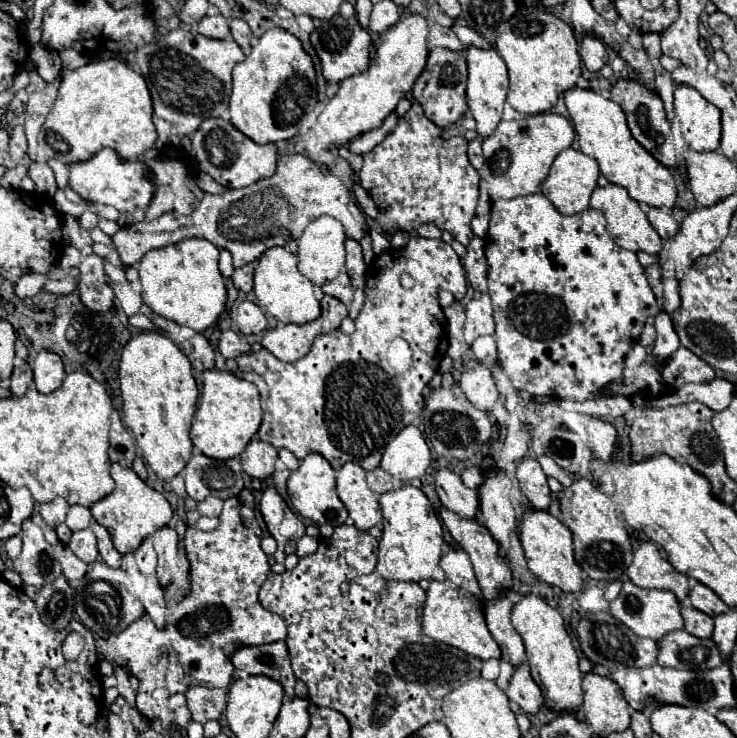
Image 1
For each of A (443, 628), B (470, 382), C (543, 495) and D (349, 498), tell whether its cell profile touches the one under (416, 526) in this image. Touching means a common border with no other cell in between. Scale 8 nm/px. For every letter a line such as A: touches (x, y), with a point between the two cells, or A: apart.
A: touches (443, 572)
B: apart
C: apart
D: touches (381, 508)

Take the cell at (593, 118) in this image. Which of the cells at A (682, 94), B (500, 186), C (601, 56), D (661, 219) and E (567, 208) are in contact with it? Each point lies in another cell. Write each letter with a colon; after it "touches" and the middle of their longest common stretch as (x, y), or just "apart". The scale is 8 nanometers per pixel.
A: apart
B: touches (574, 130)
C: apart
D: touches (659, 207)
E: touches (590, 156)

